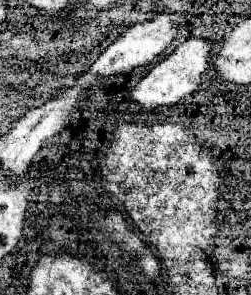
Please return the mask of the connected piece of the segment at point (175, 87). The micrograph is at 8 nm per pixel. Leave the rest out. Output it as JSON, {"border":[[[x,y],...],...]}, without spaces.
{"border":[[[188,39],[178,45],[170,55],[166,55],[160,63],[156,63],[150,73],[146,73],[132,89],[132,101],[140,107],[162,107],[176,105],[180,99],[190,95],[202,81],[202,75],[208,67],[210,43],[204,39]]]}

